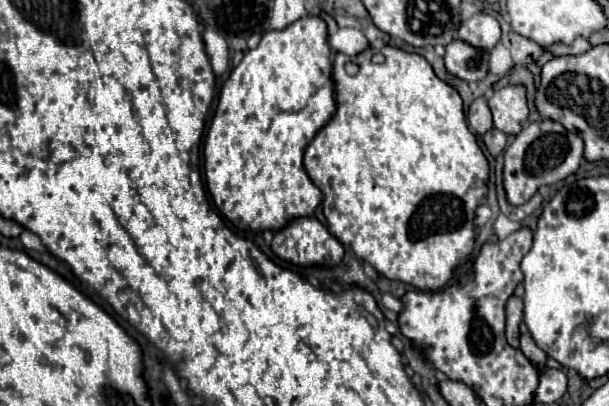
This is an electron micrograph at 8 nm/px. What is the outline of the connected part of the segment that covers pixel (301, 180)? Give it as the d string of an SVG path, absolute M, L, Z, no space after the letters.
M305 16L297 22L293 22L291 26L283 28L283 30L269 30L263 34L259 46L255 50L249 50L241 64L229 74L229 78L225 80L223 88L221 88L221 96L219 96L219 104L211 122L211 128L207 132L205 138L205 148L203 148L203 158L205 158L205 178L207 178L207 188L211 192L211 198L215 202L215 206L221 210L221 214L233 222L239 230L265 230L265 228L283 228L293 216L305 216L311 214L317 204L321 202L321 190L309 180L305 168L303 168L303 152L307 148L307 144L313 140L313 136L331 120L333 112L337 110L337 102L335 102L335 84L333 84L333 64L331 64L331 48L327 42L327 24L323 18L319 16Z

